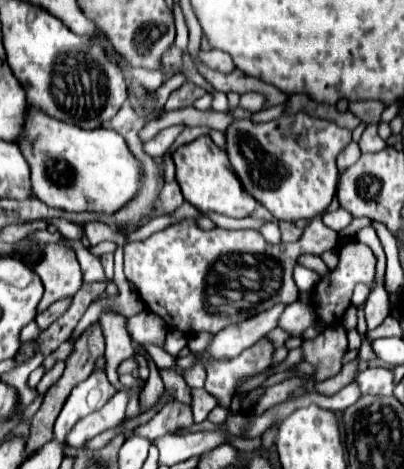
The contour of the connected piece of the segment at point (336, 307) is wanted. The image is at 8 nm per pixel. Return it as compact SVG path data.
M348 241L348 243L340 245L338 253L340 253L338 267L334 271L330 271L326 277L322 277L312 291L312 305L318 313L318 321L322 321L326 325L340 323L346 309L352 303L352 291L354 291L356 283L370 285L374 275L376 275L376 257L368 245L364 245L360 241Z

